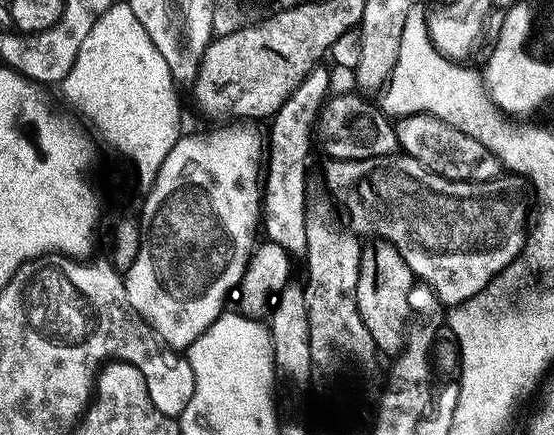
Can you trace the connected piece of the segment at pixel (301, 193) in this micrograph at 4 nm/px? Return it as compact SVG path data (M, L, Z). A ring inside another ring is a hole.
M318 67L310 71L308 75L303 79L303 83L299 83L295 87L295 91L289 96L283 103L283 107L279 107L279 111L274 113L269 125L269 137L267 133L267 168L263 173L263 196L261 198L261 220L263 222L263 233L268 240L279 243L279 247L283 247L283 251L289 253L290 258L301 259L304 258L307 251L307 215L305 214L305 203L307 200L307 192L305 193L305 163L309 159L309 148L315 145L315 126L318 117L321 115L321 107L325 104L327 98L330 96L331 90L329 90L329 73L324 67Z

